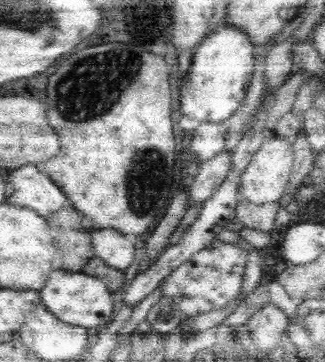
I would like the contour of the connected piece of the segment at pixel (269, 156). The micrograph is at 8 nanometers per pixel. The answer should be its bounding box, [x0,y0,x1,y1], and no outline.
[238,136,294,204]

